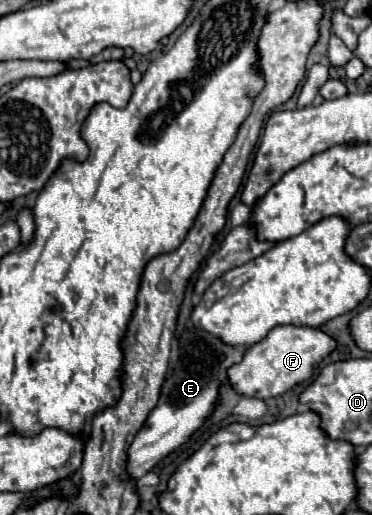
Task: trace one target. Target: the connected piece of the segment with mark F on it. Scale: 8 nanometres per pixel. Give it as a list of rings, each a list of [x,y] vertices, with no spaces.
[[[280,325],[274,327],[266,339],[254,343],[244,353],[244,361],[234,365],[228,371],[230,383],[234,389],[246,397],[272,399],[278,397],[292,387],[308,381],[316,367],[336,349],[336,339],[316,327],[298,327],[298,325]]]

